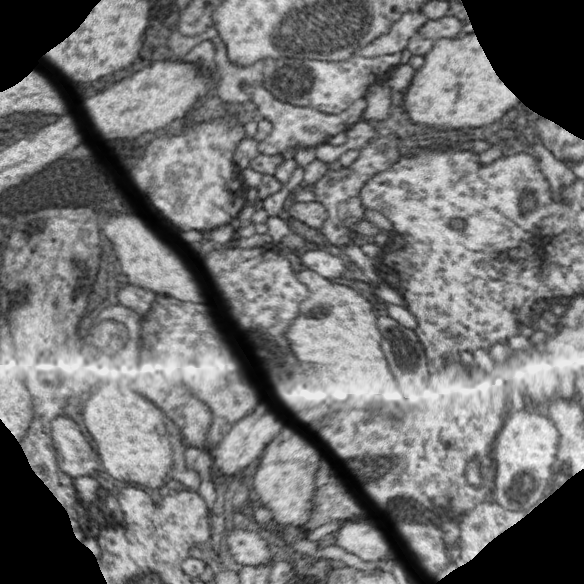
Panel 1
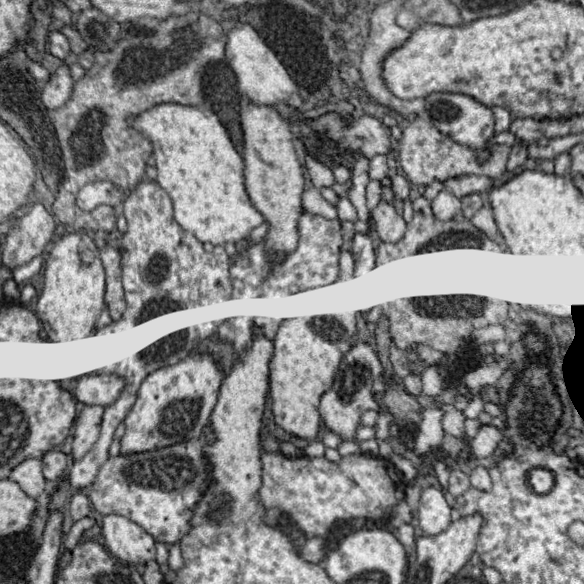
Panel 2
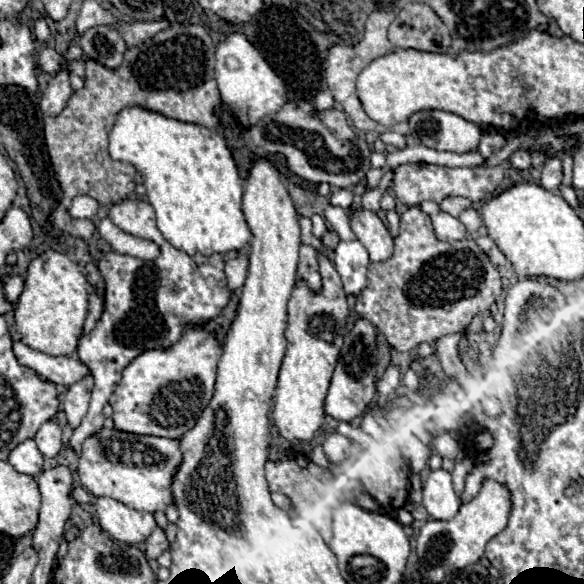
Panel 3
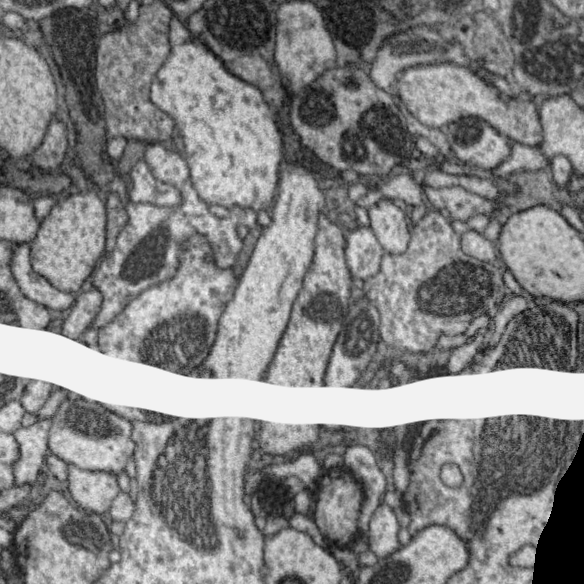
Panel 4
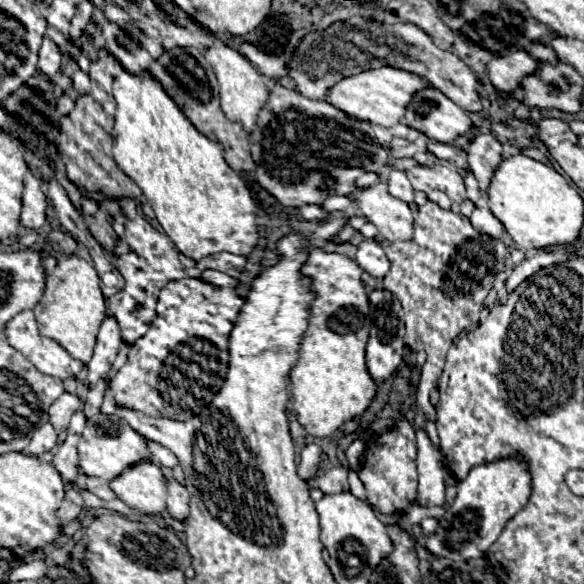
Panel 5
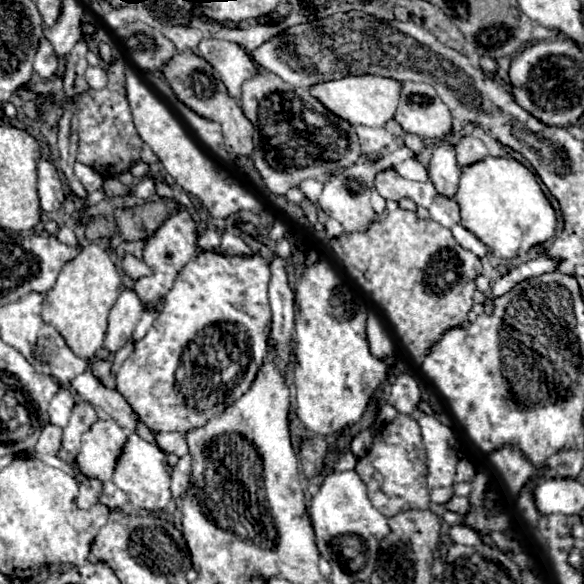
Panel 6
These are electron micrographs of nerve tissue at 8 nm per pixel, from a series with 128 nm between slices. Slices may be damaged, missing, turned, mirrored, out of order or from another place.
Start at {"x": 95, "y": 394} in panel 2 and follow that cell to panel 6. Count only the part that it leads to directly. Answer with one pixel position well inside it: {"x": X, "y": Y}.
{"x": 19, "y": 322}

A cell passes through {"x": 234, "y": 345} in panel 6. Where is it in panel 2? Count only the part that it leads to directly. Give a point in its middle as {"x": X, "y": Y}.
{"x": 169, "y": 406}

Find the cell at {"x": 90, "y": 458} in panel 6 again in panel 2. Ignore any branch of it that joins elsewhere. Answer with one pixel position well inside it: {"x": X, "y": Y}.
{"x": 158, "y": 489}

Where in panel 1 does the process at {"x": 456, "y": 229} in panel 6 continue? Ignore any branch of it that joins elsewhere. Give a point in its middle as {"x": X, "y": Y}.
{"x": 316, "y": 170}

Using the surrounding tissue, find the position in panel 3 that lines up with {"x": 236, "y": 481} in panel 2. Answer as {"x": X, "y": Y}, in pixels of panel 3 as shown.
{"x": 233, "y": 470}

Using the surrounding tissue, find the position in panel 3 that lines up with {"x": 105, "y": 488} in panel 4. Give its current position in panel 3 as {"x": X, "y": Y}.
{"x": 139, "y": 511}

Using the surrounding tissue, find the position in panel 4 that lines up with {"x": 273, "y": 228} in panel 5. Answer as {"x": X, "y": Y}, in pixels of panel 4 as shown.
{"x": 290, "y": 179}

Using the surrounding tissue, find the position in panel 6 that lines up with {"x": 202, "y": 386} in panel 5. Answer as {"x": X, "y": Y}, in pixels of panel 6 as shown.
{"x": 219, "y": 387}

